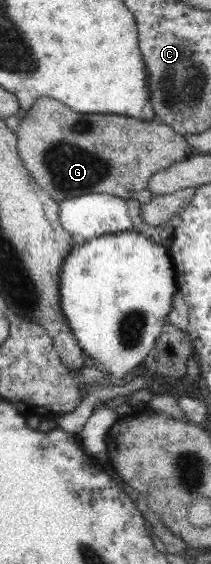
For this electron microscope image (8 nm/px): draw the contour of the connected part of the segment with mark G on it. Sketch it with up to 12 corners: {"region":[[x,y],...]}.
{"region":[[52,98],[19,120],[24,169],[56,203],[134,200],[186,159],[167,124]]}

